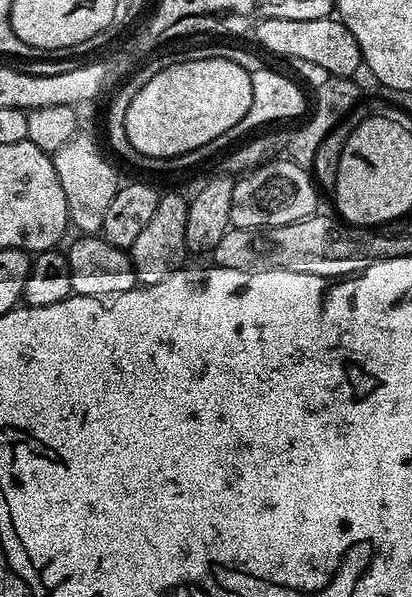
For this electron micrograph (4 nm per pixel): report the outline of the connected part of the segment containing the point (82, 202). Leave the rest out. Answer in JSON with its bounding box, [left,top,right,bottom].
[52,132,120,235]

